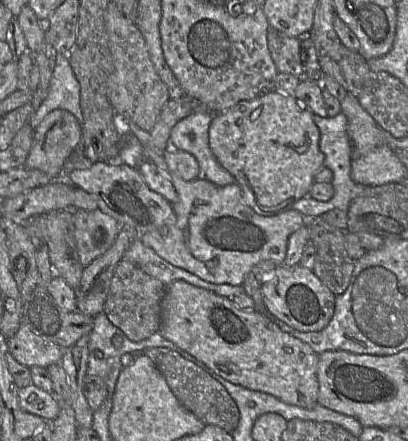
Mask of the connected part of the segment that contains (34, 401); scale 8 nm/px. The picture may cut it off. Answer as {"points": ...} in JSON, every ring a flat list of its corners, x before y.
{"points":[[35,385,19,389,19,404,23,411,53,421,60,413,60,403,53,393,48,393]]}

